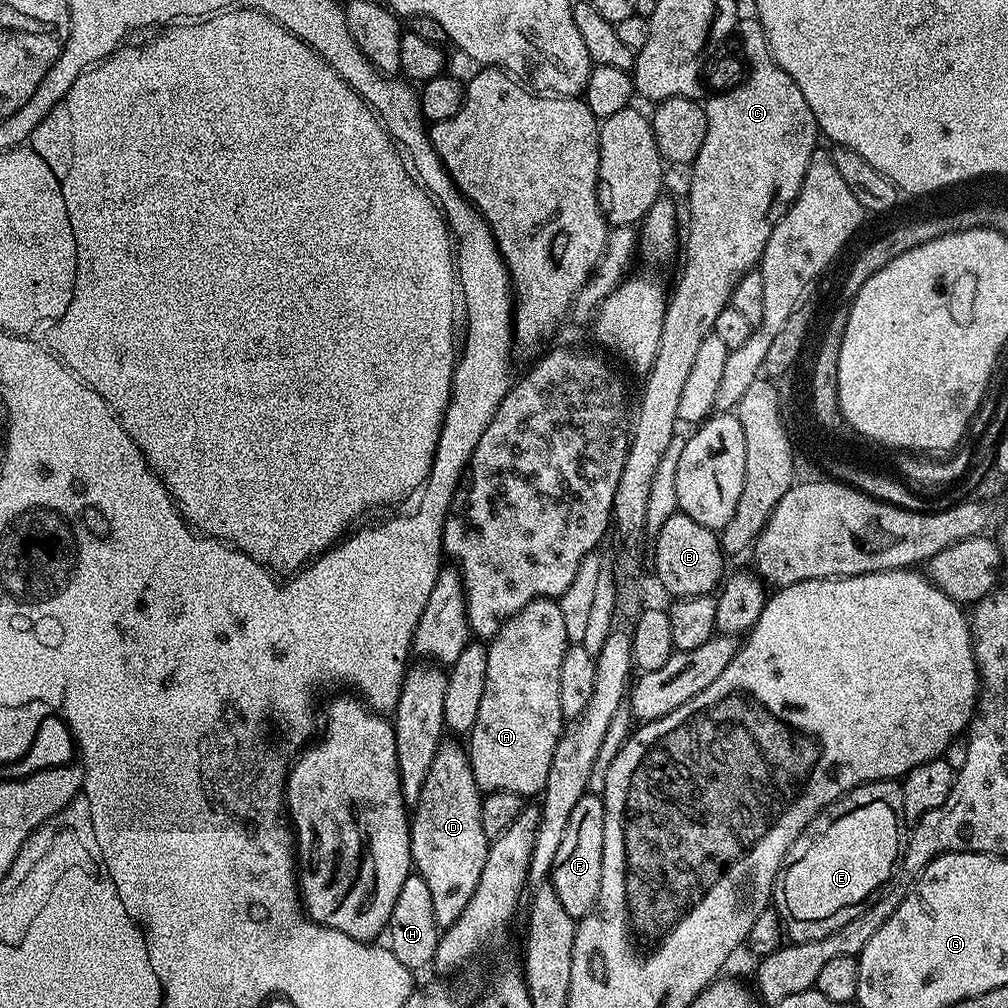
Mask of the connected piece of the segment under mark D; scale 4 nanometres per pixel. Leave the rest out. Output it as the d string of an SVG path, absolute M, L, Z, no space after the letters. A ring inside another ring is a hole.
M450 740L441 743L426 776L426 783L422 786L419 801L413 805L409 828L412 866L430 890L430 899L434 902L434 918L442 930L450 927L462 914L462 910L466 910L470 898L474 898L474 890L478 890L482 868L486 866L490 841L486 838L486 830L482 830L482 800L483 795L477 786L465 747Z

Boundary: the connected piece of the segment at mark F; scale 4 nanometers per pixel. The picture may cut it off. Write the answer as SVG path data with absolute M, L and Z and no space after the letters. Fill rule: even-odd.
M585 794L578 798L578 803L570 813L570 820L566 822L566 835L562 838L562 846L558 846L550 873L550 882L566 914L573 918L585 916L596 904L598 890L602 886L602 834L606 834L604 798Z

